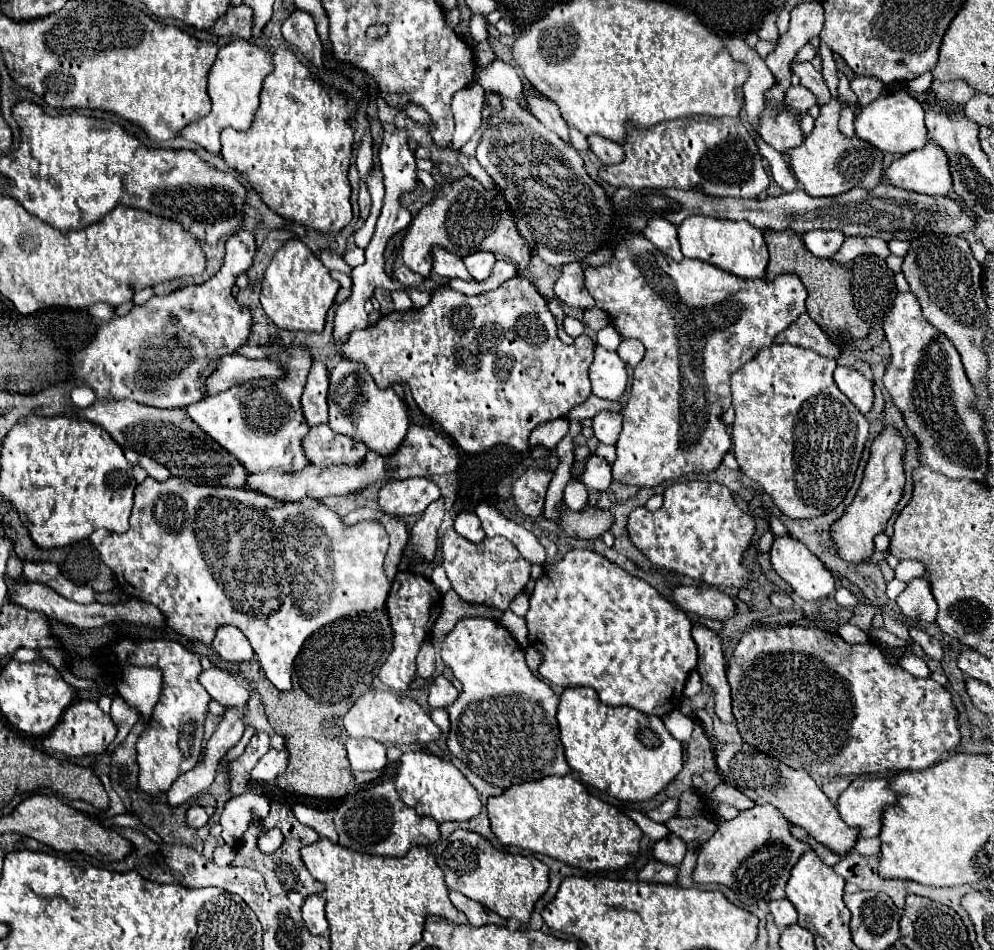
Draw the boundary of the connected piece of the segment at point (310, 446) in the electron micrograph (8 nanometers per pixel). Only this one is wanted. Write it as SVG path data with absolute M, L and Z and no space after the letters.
M328 424L312 426L302 440L302 450L312 466L342 466L362 464L366 446L330 430Z

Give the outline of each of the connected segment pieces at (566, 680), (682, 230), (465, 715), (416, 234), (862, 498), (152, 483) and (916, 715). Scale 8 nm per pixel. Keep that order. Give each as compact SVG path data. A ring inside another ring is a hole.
M574 548L544 570L536 580L524 618L530 644L542 654L538 672L562 688L590 686L610 706L624 704L644 714L666 716L678 708L686 678L698 662L698 650L690 634L690 618L662 598L656 588L588 548Z
M690 216L678 226L678 240L682 246L682 254L686 258L698 258L734 276L756 280L756 278L762 278L766 272L768 248L766 248L764 232L754 228L746 220L732 222L732 220L718 220L718 218L706 218L706 216Z
M466 616L458 620L442 644L442 660L464 684L464 690L458 694L458 698L446 706L450 714L450 732L446 736L446 744L448 750L460 758L476 776L498 788L510 788L514 784L538 780L544 776L566 776L572 772L564 756L564 746L560 742L560 730L556 722L558 696L526 666L522 648L502 624L482 616Z
M464 176L456 182L446 182L434 196L434 200L420 210L420 214L408 228L408 234L402 242L402 258L404 264L422 278L426 278L432 270L430 244L444 244L444 248L456 252L460 258L476 250L498 252L508 256L518 270L526 270L530 264L530 248L522 238L518 238L514 216L510 216L510 208L502 200L502 194L498 198L490 196L484 186L472 176Z
M884 424L882 432L876 436L876 440L870 446L870 458L854 500L844 510L844 514L830 526L830 540L838 556L842 556L842 560L852 564L862 564L868 562L870 556L874 554L874 536L884 532L892 516L892 510L896 508L904 492L904 484L906 484L904 448L906 444L902 434L892 424Z
M170 476L166 482L158 482L154 478L146 478L142 484L136 486L136 498L134 498L134 510L130 520L130 530L126 534L116 534L112 530L98 530L90 536L92 544L100 552L102 562L114 572L118 578L118 584L134 598L144 600L148 604L154 604L166 618L166 624L192 640L200 640L204 644L210 644L214 640L214 634L220 626L232 624L244 632L244 636L250 640L254 654L258 658L258 664L262 666L266 678L278 688L278 690L290 690L292 688L292 668L294 660L304 644L304 640L318 628L335 622L341 617L386 610L384 600L390 590L390 580L384 572L384 556L388 550L388 534L380 522L358 522L354 526L348 526L342 522L342 518L330 510L326 504L318 500L300 500L294 504L270 504L266 496L254 496L252 492L242 492L242 488L218 488L218 486L194 486L188 480ZM320 600L328 600L326 608L320 606Z
M783 626L778 629L759 628L748 631L738 642L734 650L734 658L728 666L728 682L732 688L732 714L738 722L738 730L742 738L758 748L760 752L770 754L772 758L784 762L794 770L806 770L810 776L848 776L848 774L874 774L874 772L896 772L896 770L926 770L942 760L944 754L954 752L960 744L960 726L958 726L958 710L952 702L952 694L934 682L932 678L914 678L910 672L900 666L892 666L886 662L880 648L872 642L852 646L844 642L838 634L824 632L817 627Z

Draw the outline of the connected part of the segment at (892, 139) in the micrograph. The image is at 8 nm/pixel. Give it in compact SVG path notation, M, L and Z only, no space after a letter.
M896 92L896 94L884 94L878 100L870 102L860 110L856 116L856 136L864 142L870 142L880 152L892 152L892 154L906 154L910 150L922 148L928 142L926 136L926 124L924 124L924 108L922 104L908 92Z

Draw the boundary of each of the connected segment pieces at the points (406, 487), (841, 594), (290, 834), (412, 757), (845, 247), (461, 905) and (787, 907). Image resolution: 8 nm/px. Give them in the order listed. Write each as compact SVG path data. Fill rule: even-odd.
M428 478L390 480L378 492L378 504L386 514L418 516L440 498L440 488Z
M840 588L836 590L836 602L844 608L856 608L858 606L858 598L848 590L848 588Z
M272 802L270 812L262 820L262 824L276 826L276 828L282 830L282 834L284 834L282 846L274 854L260 852L258 844L256 844L256 840L258 840L258 826L250 824L248 830L244 832L244 836L236 844L236 858L234 858L232 864L234 866L248 866L248 868L258 870L264 876L264 882L266 882L266 888L268 888L270 894L276 894L276 896L282 896L282 894L288 894L288 892L298 892L302 896L322 894L324 892L324 884L316 882L310 876L310 872L306 870L306 866L302 864L302 858L300 858L300 848L304 848L306 844L314 844L318 840L318 834L312 828L306 828L304 824L298 824L296 816L292 814L292 806L286 804L286 802Z
M424 750L402 754L396 776L396 790L402 802L414 808L418 816L430 816L438 824L448 820L470 820L482 808L474 786L464 778L464 774L452 762L442 760Z
M848 236L842 242L840 250L830 260L836 262L836 264L846 264L848 260L852 260L860 254L876 254L880 258L886 258L886 256L890 256L890 250L888 250L888 244L880 238L874 238L874 236Z
M450 892L450 900L452 900L452 904L454 904L460 912L466 914L466 918L468 918L468 922L470 922L472 926L486 926L486 924L490 924L488 912L486 912L486 908L484 908L482 904L466 898L466 896L460 894L460 892Z
M784 898L784 900L774 900L774 902L768 902L768 908L770 908L770 914L774 918L774 924L782 930L786 926L792 926L796 922L796 910L792 908L792 904Z

